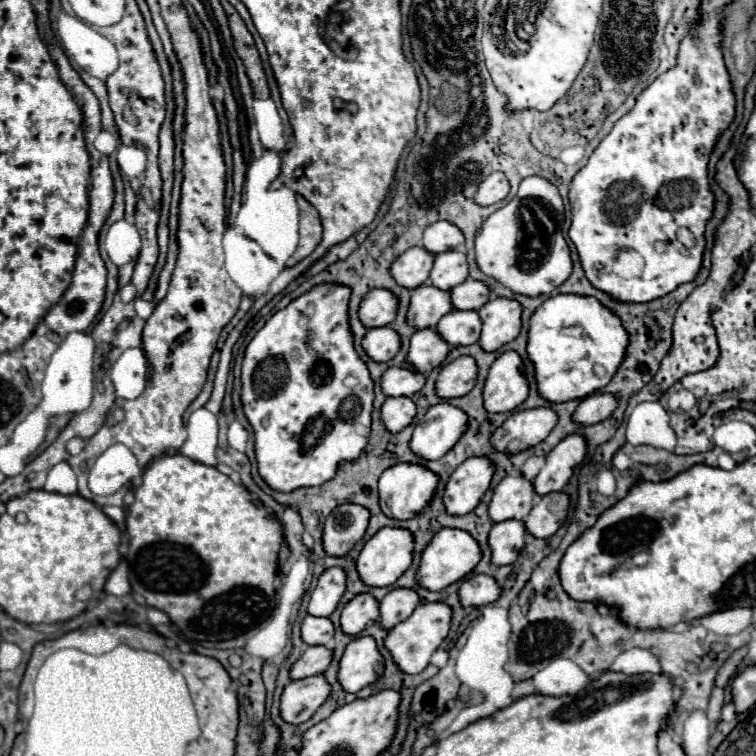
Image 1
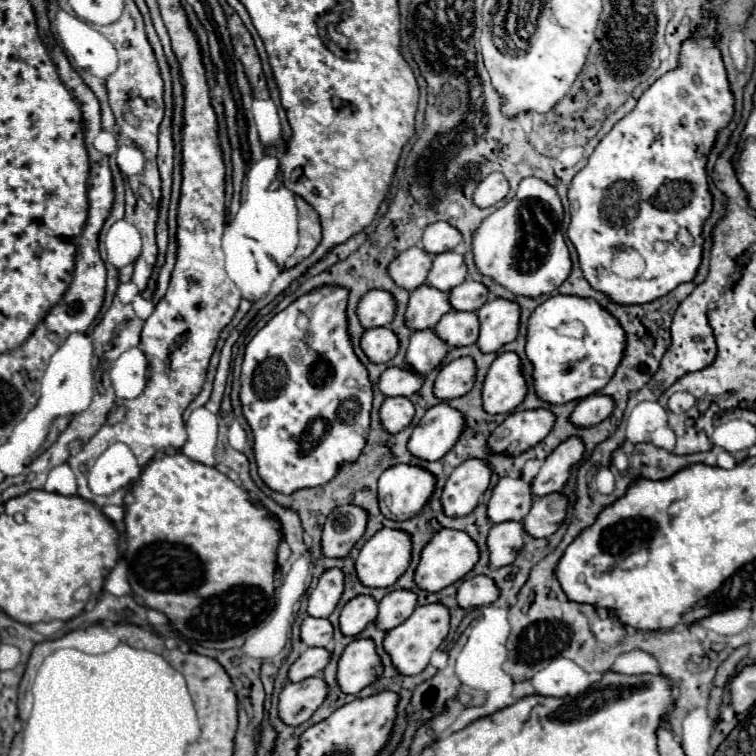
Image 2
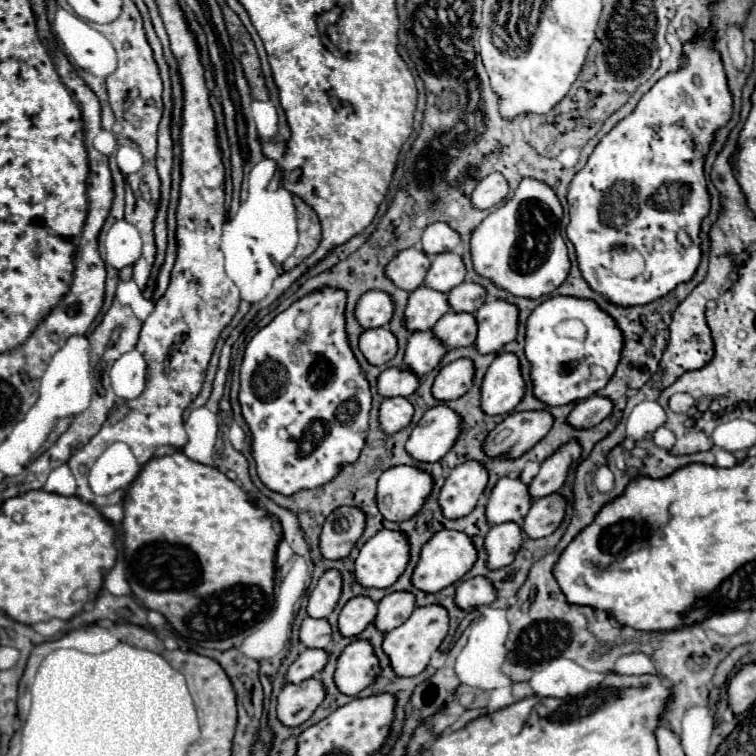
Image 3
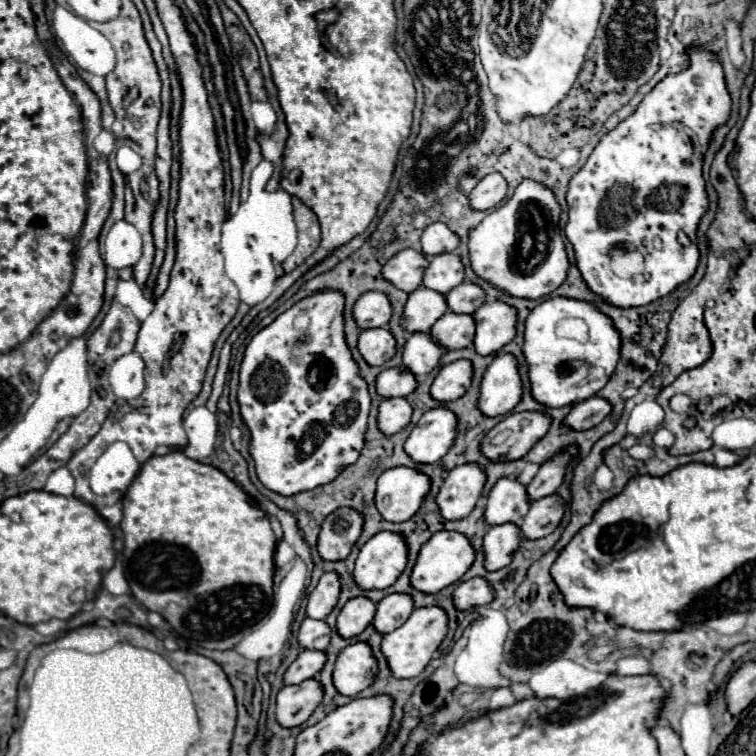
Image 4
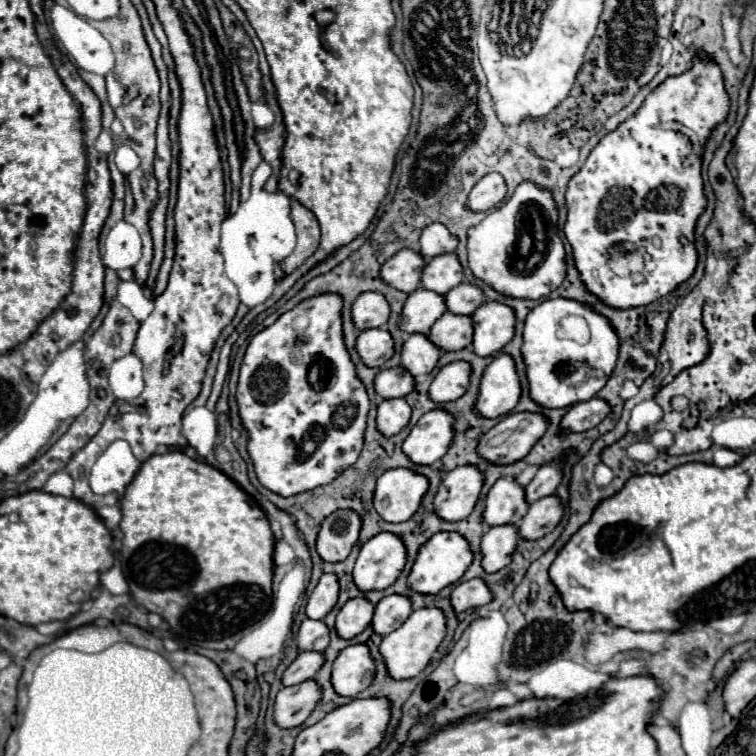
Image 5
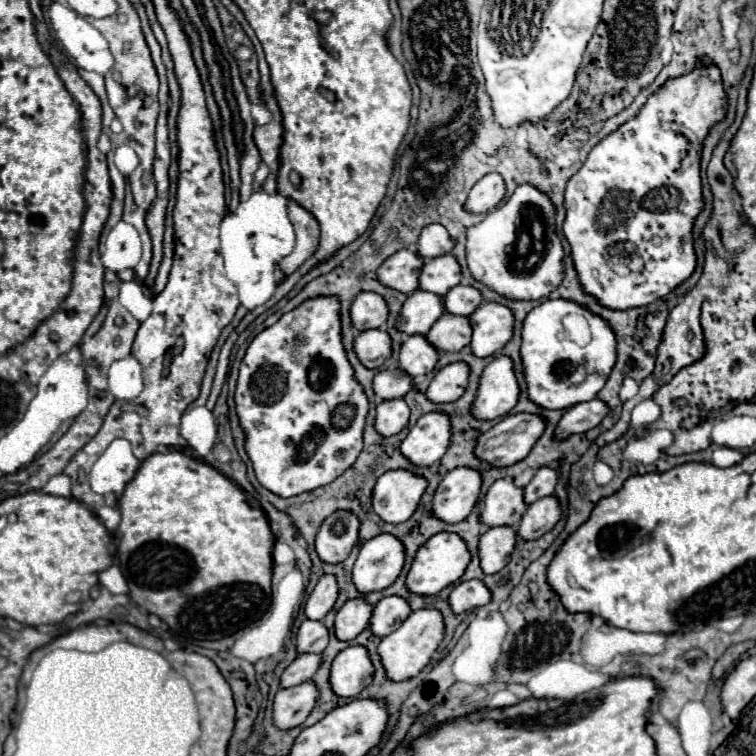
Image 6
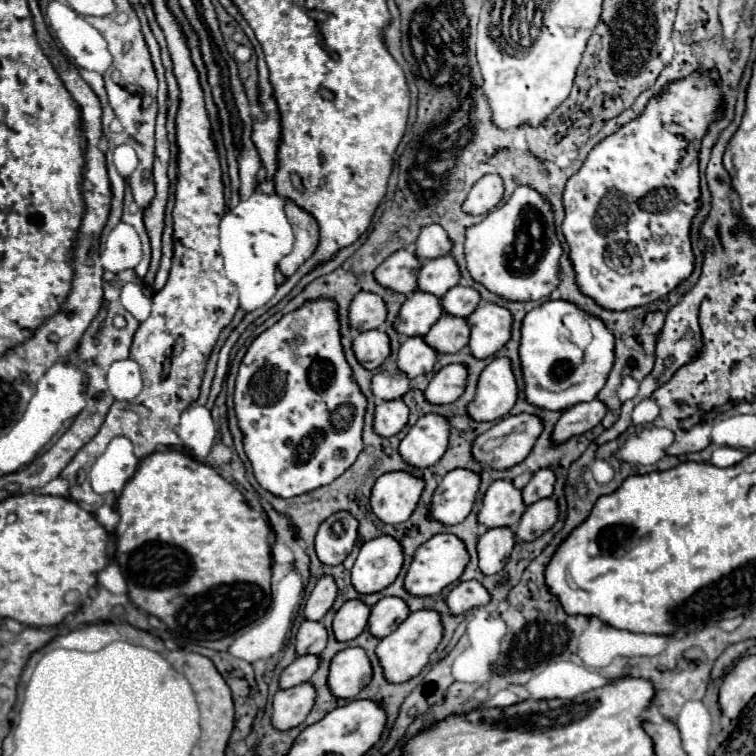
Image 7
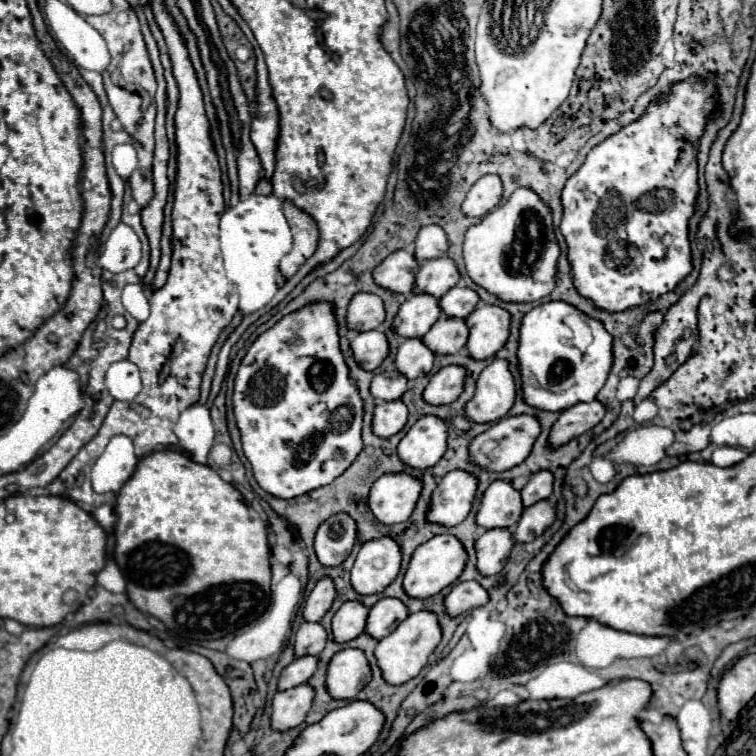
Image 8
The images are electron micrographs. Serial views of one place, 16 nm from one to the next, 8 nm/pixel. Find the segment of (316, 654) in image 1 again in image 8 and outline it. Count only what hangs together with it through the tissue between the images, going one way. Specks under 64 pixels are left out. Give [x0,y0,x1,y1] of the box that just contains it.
[278,656,316,690]

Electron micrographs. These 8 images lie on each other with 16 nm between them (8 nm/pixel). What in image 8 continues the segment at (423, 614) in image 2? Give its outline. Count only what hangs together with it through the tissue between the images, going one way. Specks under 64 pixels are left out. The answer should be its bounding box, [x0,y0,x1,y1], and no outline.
[374,612,442,686]

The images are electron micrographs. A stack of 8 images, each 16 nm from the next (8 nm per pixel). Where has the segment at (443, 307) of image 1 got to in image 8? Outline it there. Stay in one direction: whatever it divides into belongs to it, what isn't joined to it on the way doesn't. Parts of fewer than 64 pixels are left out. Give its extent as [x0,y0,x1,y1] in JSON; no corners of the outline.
[392,296,440,338]

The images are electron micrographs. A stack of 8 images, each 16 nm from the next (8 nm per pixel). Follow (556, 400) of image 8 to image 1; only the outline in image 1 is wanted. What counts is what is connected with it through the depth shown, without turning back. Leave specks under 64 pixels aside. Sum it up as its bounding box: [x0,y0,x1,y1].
[526,294,628,402]

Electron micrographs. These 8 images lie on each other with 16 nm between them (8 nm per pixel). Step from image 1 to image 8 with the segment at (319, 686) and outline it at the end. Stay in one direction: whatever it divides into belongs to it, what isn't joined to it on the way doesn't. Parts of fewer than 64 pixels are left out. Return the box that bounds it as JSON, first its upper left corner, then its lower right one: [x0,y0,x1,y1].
[272,684,312,732]

